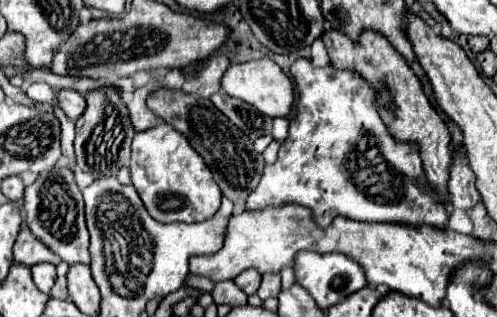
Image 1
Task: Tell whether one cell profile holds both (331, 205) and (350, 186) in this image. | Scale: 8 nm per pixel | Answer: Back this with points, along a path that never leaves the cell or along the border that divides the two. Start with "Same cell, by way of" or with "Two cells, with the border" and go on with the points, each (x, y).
Same cell, by way of (342, 197)

